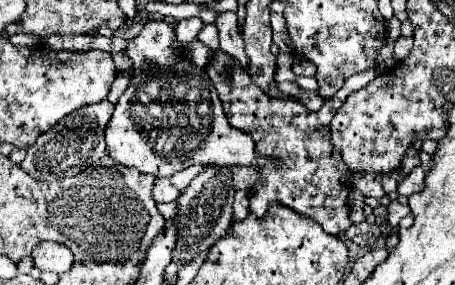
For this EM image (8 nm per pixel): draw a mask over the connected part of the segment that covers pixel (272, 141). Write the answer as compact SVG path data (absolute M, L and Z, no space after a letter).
M218 49L212 55L212 63L208 63L204 71L220 95L228 123L248 133L262 155L280 157L280 163L260 169L262 183L254 185L250 191L250 211L262 217L270 201L280 201L290 209L318 221L324 231L332 235L344 233L352 225L348 217L350 169L340 159L340 153L332 153L330 121L352 91L366 87L376 77L376 69L352 75L352 79L348 79L332 99L324 101L320 111L310 111L296 99L266 95L250 81L246 69L240 67L240 63L236 63L236 71L232 71L232 79L228 79L224 75L224 63L236 63L236 59L232 55L224 55L224 51Z

